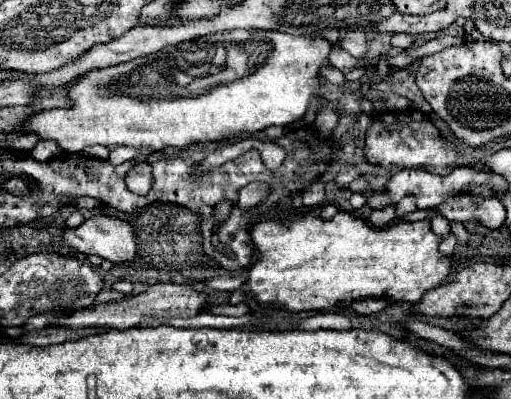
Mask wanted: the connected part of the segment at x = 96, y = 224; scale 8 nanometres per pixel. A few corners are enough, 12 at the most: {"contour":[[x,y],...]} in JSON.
{"contour":[[92,216],[62,238],[86,256],[132,262],[134,228]]}

